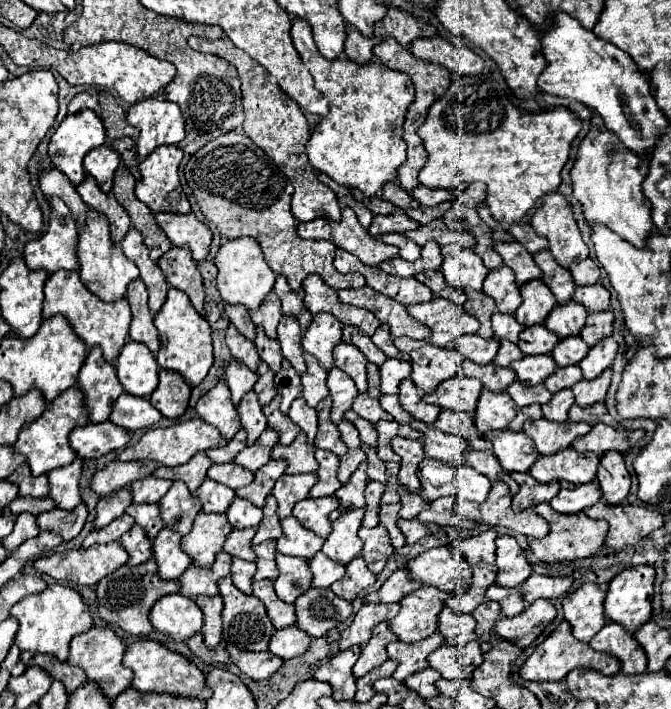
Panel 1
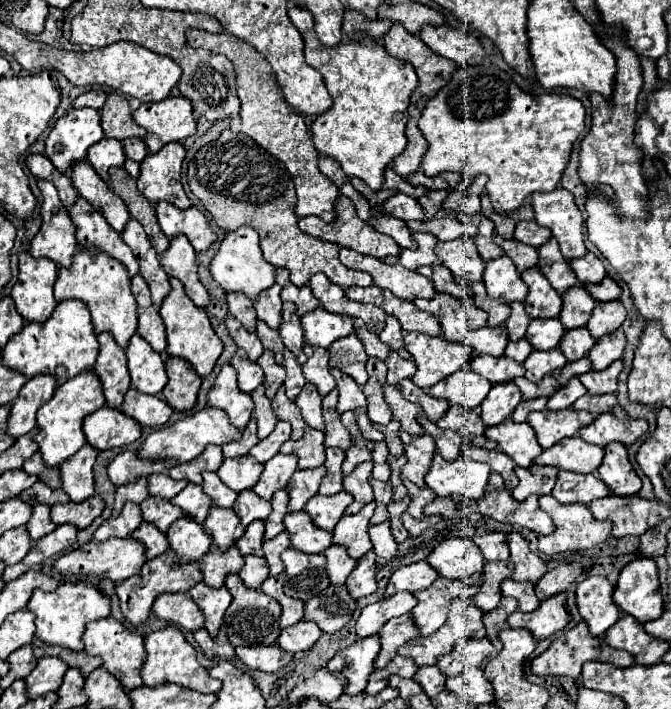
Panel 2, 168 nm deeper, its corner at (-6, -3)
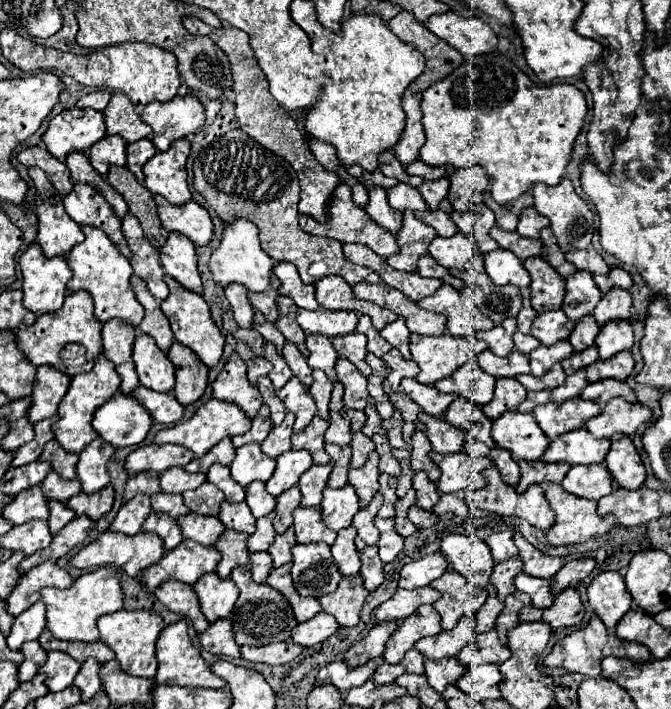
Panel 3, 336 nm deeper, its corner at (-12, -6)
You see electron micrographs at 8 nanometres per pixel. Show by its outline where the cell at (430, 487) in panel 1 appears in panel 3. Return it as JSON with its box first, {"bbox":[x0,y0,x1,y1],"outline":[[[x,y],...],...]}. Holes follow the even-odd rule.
{"bbox":[430,451,492,493],"outline":[[[430,451],[430,459],[440,467],[442,475],[438,479],[440,493],[458,493],[464,489],[478,489],[482,487],[482,471],[492,465],[486,457],[472,457],[466,451],[456,455],[442,455]]]}

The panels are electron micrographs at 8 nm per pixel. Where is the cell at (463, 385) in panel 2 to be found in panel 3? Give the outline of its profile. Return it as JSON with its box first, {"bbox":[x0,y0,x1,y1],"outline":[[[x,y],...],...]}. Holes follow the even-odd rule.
{"bbox":[434,359,496,407],"outline":[[[472,359],[462,367],[458,367],[458,371],[454,371],[450,377],[436,381],[434,387],[444,393],[462,395],[472,403],[476,403],[478,407],[482,407],[494,395],[494,381],[496,379],[492,375],[482,371],[478,359]]]}

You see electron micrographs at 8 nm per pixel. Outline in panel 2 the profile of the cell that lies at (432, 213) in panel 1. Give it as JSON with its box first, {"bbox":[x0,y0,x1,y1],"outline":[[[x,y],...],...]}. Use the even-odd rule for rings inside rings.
{"bbox":[418,190,448,220],"outline":[[[438,190],[438,192],[426,192],[424,196],[418,198],[418,204],[422,206],[422,210],[424,210],[424,214],[426,214],[426,220],[428,220],[428,218],[434,218],[434,214],[442,208],[446,196],[448,196],[446,190]]]}

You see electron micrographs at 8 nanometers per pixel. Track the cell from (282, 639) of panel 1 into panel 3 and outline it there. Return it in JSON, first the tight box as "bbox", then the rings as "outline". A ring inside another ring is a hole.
{"bbox":[292,611,338,647],"outline":[[[320,611],[316,617],[312,617],[304,623],[298,623],[292,629],[292,641],[302,647],[310,647],[310,645],[326,641],[330,635],[336,633],[336,629],[338,629],[336,619],[332,615]]]}

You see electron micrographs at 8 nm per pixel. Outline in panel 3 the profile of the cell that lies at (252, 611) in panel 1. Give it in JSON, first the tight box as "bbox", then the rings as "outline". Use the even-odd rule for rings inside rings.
{"bbox":[230,567,298,645],"outline":[[[234,567],[230,573],[230,579],[236,583],[240,597],[232,609],[232,625],[238,645],[268,645],[274,641],[290,641],[290,631],[294,625],[298,625],[294,611],[286,597],[272,589],[268,583],[256,583],[250,575],[248,567]]]}

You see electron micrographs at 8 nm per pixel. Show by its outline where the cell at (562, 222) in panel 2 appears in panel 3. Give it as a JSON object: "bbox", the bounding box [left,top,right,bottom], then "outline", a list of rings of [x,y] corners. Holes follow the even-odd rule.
{"bbox":[532,177,594,251],"outline":[[[562,177],[562,181],[556,187],[536,183],[532,187],[532,195],[534,195],[536,211],[550,219],[550,229],[552,229],[554,237],[558,239],[558,245],[560,245],[562,251],[584,249],[584,247],[590,245],[590,241],[594,237],[594,213],[588,207],[588,203],[582,197],[576,195],[574,185],[572,185],[572,181],[568,177]]]}

